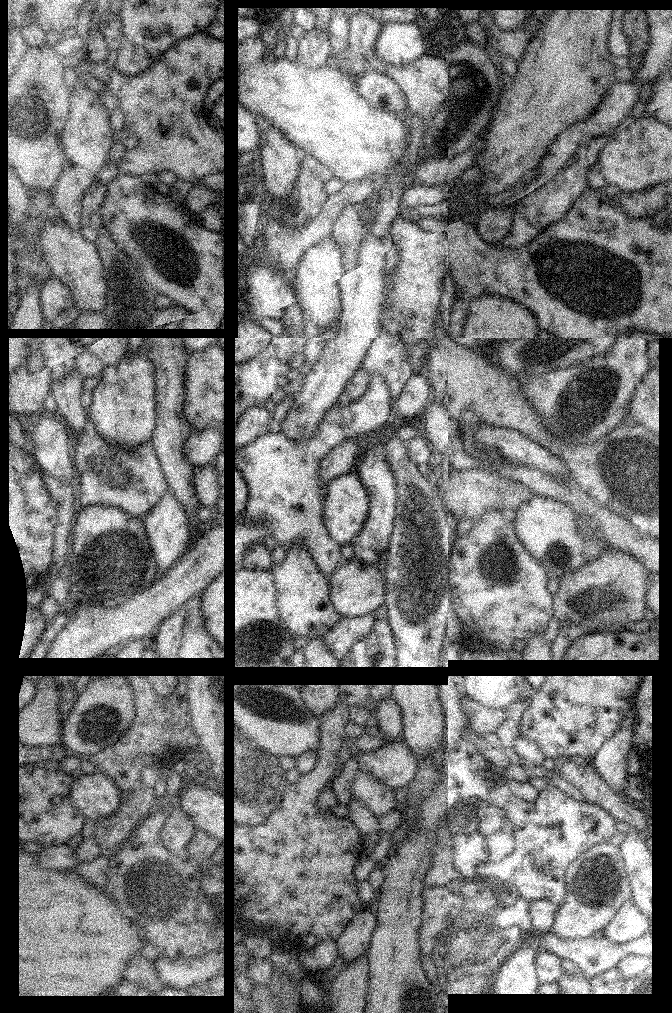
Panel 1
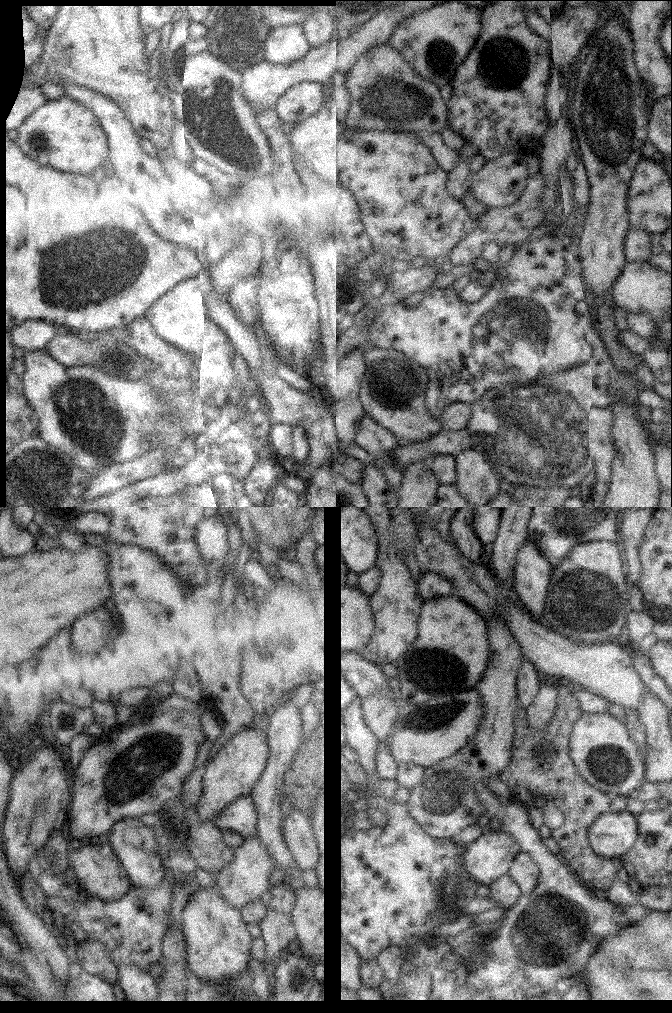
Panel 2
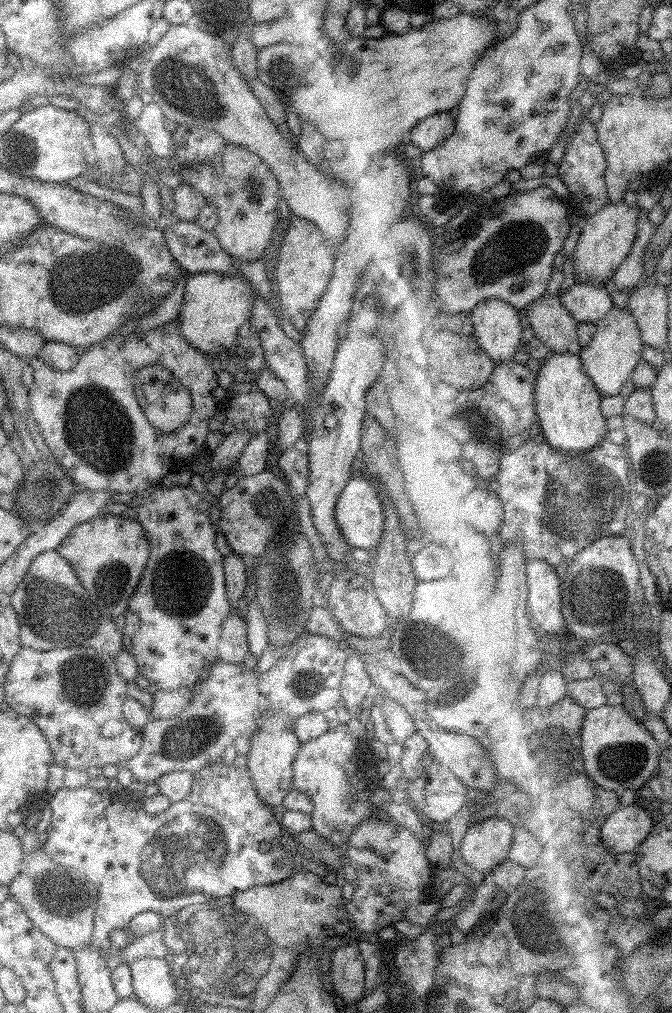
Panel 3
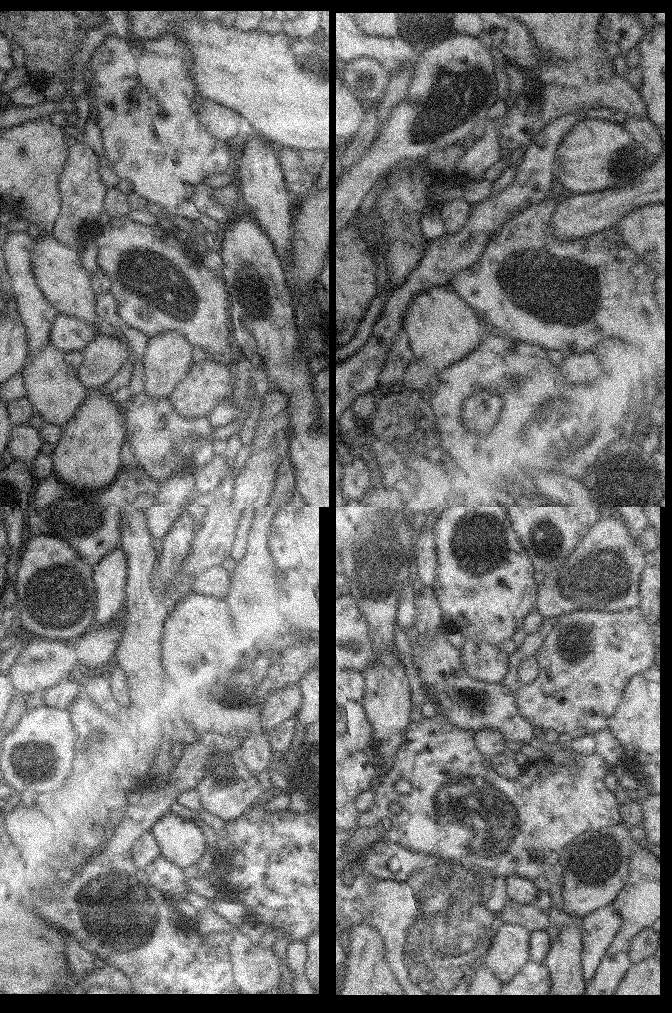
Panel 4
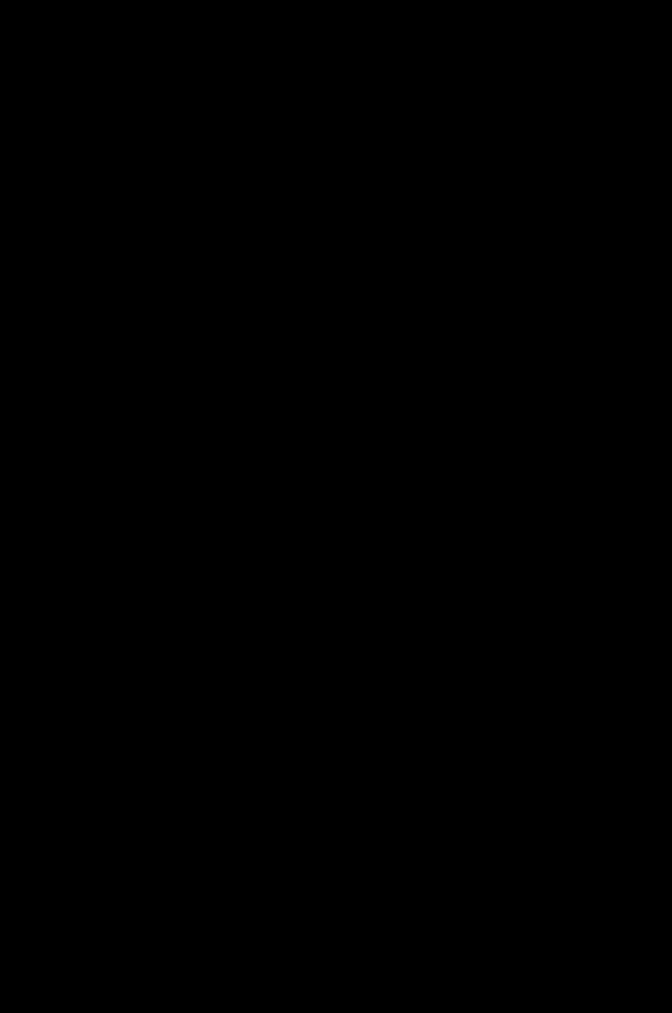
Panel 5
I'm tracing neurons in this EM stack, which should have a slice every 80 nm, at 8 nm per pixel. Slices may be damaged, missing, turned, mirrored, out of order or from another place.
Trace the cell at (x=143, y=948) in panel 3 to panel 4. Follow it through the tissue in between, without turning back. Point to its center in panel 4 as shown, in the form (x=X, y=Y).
(x=535, y=920)

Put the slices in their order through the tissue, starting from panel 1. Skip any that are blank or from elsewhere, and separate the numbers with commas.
1, 2, 4, 3

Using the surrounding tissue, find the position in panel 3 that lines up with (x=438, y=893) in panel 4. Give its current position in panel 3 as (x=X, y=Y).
(x=222, y=930)

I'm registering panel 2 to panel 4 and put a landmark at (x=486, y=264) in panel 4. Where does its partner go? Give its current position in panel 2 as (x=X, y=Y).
(x=153, y=248)

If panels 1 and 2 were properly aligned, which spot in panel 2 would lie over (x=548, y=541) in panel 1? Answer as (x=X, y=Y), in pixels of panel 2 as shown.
(x=451, y=41)

